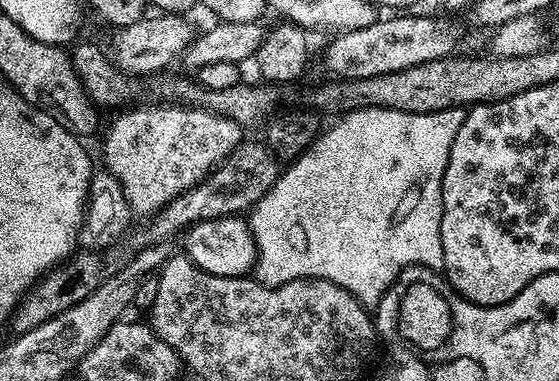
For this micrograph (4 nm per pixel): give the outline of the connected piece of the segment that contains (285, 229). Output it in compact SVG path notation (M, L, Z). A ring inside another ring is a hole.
M453 106L447 110L436 110L431 114L413 114L399 110L385 110L384 108L368 108L367 110L353 110L351 114L343 114L330 131L319 133L303 154L293 159L290 166L281 171L274 187L261 198L249 211L248 221L250 230L254 233L254 242L258 245L258 261L256 263L256 278L263 286L283 286L297 278L323 278L349 292L361 306L377 307L380 299L386 295L386 289L398 279L398 273L410 266L427 266L438 272L444 267L444 248L440 236L442 223L442 181L448 164L448 156L452 148L452 140L456 132L460 132L460 124L464 124L466 110Z

